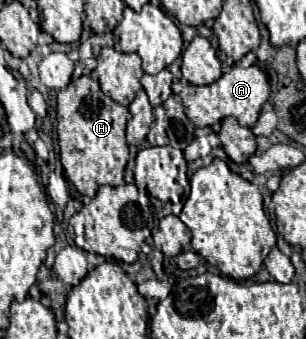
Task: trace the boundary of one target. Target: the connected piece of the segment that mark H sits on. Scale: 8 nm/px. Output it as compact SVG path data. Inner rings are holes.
M90 76L72 80L57 95L56 130L60 146L60 162L66 178L76 190L92 198L98 186L124 184L124 168L128 162L128 144L124 138L130 110L110 96L102 94L100 84Z

